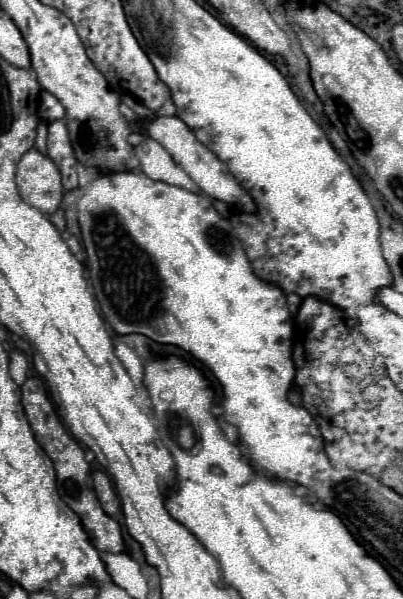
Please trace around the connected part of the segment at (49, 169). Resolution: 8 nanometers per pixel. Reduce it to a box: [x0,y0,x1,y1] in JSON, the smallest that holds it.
[16,148,64,214]

